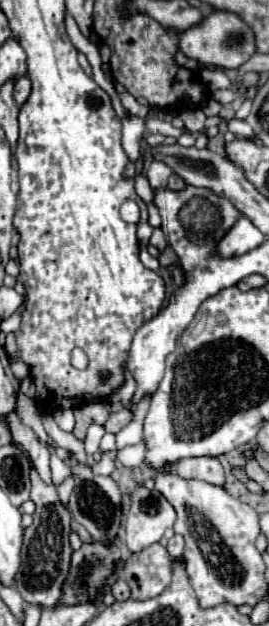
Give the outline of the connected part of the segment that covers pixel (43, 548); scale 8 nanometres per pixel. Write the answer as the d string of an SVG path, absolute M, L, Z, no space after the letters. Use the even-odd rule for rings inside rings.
M30 468L30 482L32 482L32 492L30 498L36 502L36 512L34 512L34 524L26 528L24 532L24 546L22 546L22 568L18 572L16 588L22 594L22 598L30 604L38 604L42 608L56 608L58 596L62 590L62 580L66 578L66 572L70 568L70 510L66 510L58 498L56 488L50 484L44 484L34 468Z

